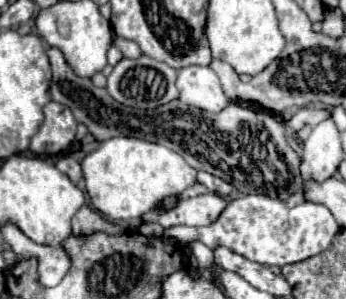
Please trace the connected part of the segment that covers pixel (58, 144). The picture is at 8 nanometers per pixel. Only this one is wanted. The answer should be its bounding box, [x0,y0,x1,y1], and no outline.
[30,101,76,155]

